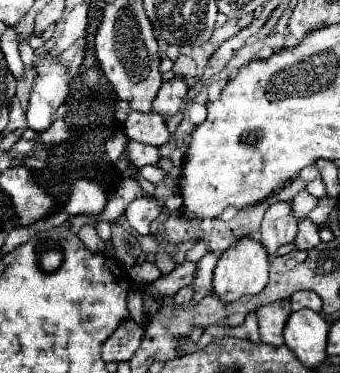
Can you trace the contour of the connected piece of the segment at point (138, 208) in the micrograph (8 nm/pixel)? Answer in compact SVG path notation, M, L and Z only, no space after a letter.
M137 198L133 200L127 210L125 210L125 218L127 224L139 232L139 234L149 234L149 224L161 214L163 204L157 200L149 200L149 198Z

